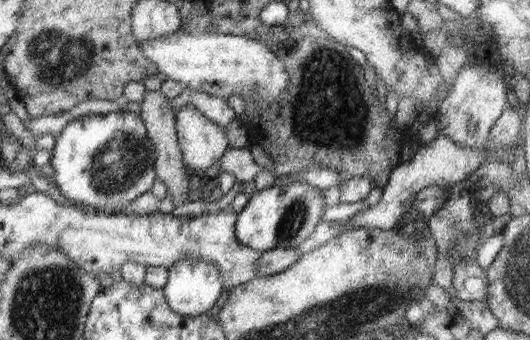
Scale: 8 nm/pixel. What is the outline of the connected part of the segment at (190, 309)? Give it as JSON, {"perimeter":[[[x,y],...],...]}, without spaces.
{"perimeter":[[[182,258],[169,267],[169,274],[163,293],[170,309],[185,316],[209,315],[209,311],[220,298],[223,279],[218,266],[212,262]]]}

